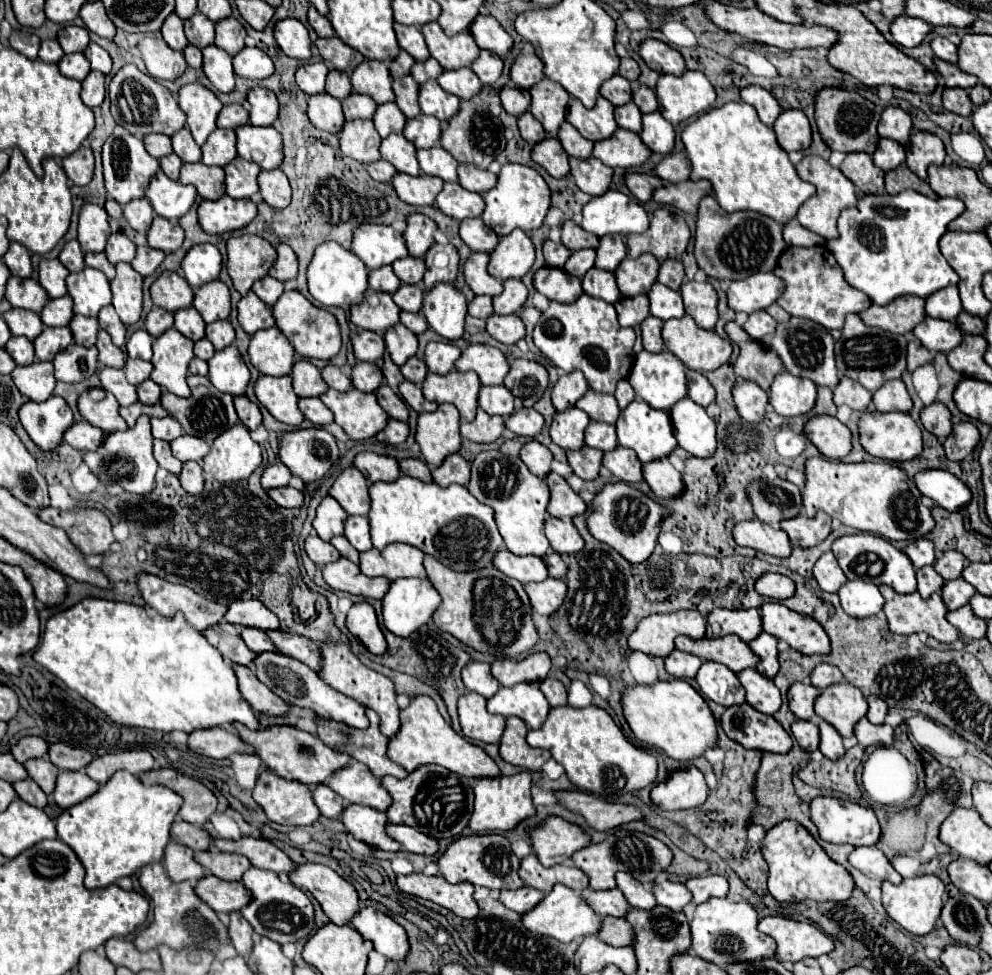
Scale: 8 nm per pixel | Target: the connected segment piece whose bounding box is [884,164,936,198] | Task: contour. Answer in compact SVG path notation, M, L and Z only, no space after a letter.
M900 164L894 170L888 170L886 176L884 176L884 182L886 182L886 192L888 194L898 194L900 190L912 188L920 194L926 194L928 198L936 198L934 190L928 186L928 182L916 178L916 174L912 174L912 170L908 170L906 164Z

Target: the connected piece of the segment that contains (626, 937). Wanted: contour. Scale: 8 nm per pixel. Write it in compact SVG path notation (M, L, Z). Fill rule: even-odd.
M604 918L598 936L610 946L632 946L634 944L634 930L626 920Z

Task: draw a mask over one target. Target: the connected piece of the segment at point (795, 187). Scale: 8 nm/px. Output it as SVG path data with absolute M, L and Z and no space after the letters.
M728 102L700 114L684 128L682 142L692 164L690 178L708 180L726 212L754 210L786 224L816 192L796 174L788 154L778 146L774 130L762 124L756 110L746 102Z

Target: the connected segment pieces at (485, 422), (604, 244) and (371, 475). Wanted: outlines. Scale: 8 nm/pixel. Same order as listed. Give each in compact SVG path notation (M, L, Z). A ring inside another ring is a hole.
M478 408L478 414L472 422L460 422L460 434L472 442L494 442L502 436L502 430L504 420L500 416L486 414L482 408Z
M608 234L600 238L600 246L596 248L596 268L614 270L626 258L626 244L620 234Z
M360 452L354 458L354 466L364 474L364 478L374 484L374 482L390 482L400 476L398 462L392 456L382 456L374 452Z

